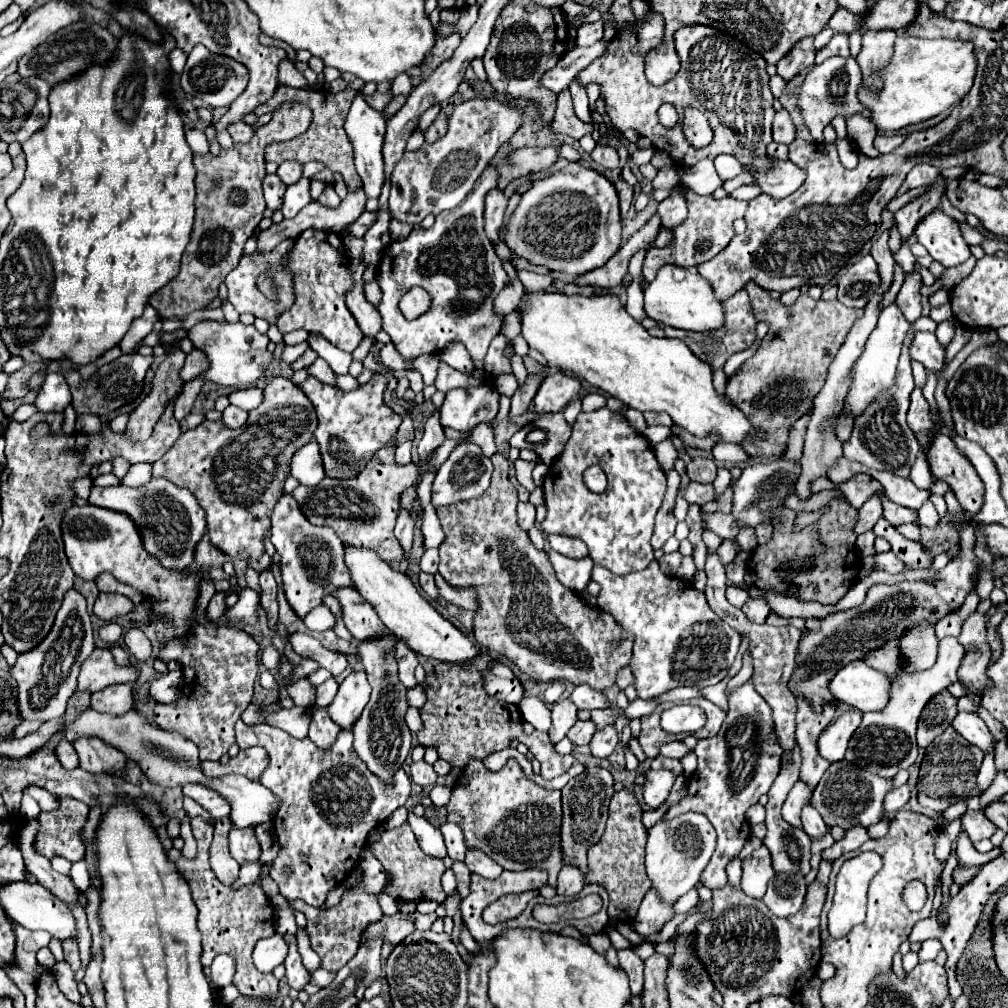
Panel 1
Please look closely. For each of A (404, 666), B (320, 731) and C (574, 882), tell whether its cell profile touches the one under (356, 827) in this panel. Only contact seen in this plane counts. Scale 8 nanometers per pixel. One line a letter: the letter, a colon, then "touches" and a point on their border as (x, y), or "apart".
A: apart
B: touches (324, 745)
C: apart

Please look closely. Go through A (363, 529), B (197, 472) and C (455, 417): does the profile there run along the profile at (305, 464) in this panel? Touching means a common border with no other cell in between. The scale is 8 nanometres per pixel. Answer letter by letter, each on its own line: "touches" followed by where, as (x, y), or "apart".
A: touches (313, 486)
B: touches (294, 455)
C: apart

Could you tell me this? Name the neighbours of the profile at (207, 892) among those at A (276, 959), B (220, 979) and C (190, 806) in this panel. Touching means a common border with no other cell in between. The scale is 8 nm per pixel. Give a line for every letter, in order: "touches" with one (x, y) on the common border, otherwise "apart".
A: touches (252, 957)
B: touches (232, 958)
C: touches (203, 818)

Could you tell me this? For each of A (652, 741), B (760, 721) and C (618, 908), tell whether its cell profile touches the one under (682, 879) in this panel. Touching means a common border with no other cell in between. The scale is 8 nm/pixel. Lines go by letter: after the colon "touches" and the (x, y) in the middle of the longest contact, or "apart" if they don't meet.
A: apart
B: touches (709, 823)
C: touches (644, 860)

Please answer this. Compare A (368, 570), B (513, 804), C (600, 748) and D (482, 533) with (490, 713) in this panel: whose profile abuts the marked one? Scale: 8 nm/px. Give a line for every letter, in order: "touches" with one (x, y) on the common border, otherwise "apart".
A: touches (453, 664)
B: touches (473, 759)
C: apart
D: touches (489, 652)

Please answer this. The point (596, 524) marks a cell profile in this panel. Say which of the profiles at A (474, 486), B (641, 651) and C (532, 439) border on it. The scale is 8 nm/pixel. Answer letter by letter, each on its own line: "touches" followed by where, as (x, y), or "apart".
A: apart
B: touches (626, 573)
C: touches (563, 448)

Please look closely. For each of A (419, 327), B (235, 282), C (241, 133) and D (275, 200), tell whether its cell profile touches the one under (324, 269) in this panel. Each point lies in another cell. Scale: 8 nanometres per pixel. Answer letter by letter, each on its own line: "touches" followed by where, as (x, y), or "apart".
A: apart
B: touches (292, 282)
C: apart
D: apart

